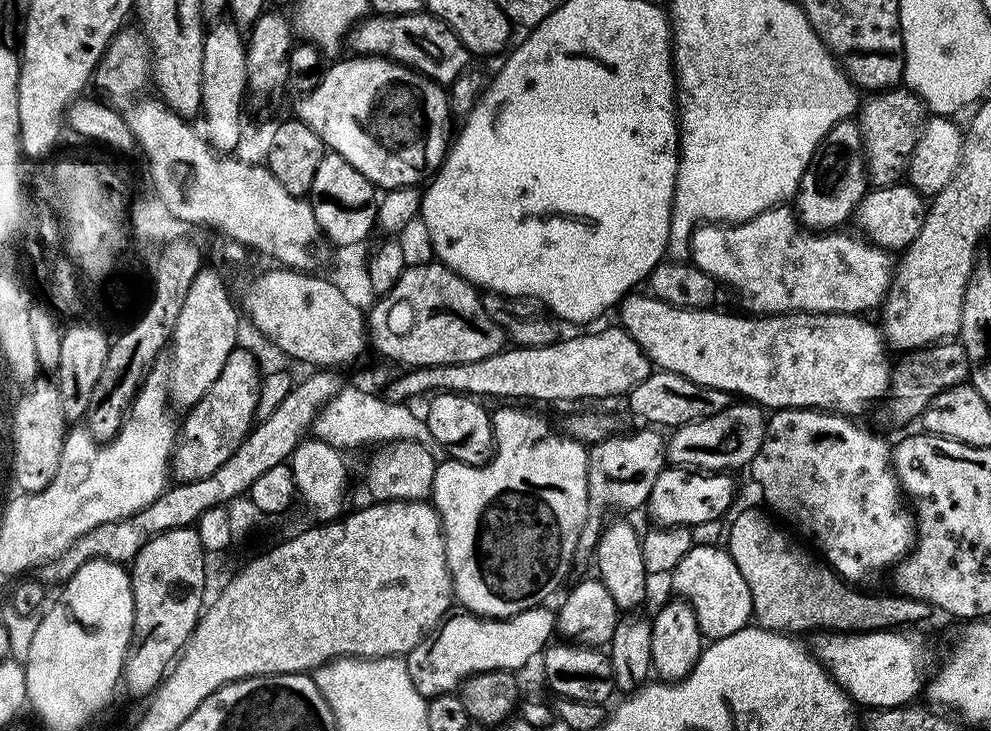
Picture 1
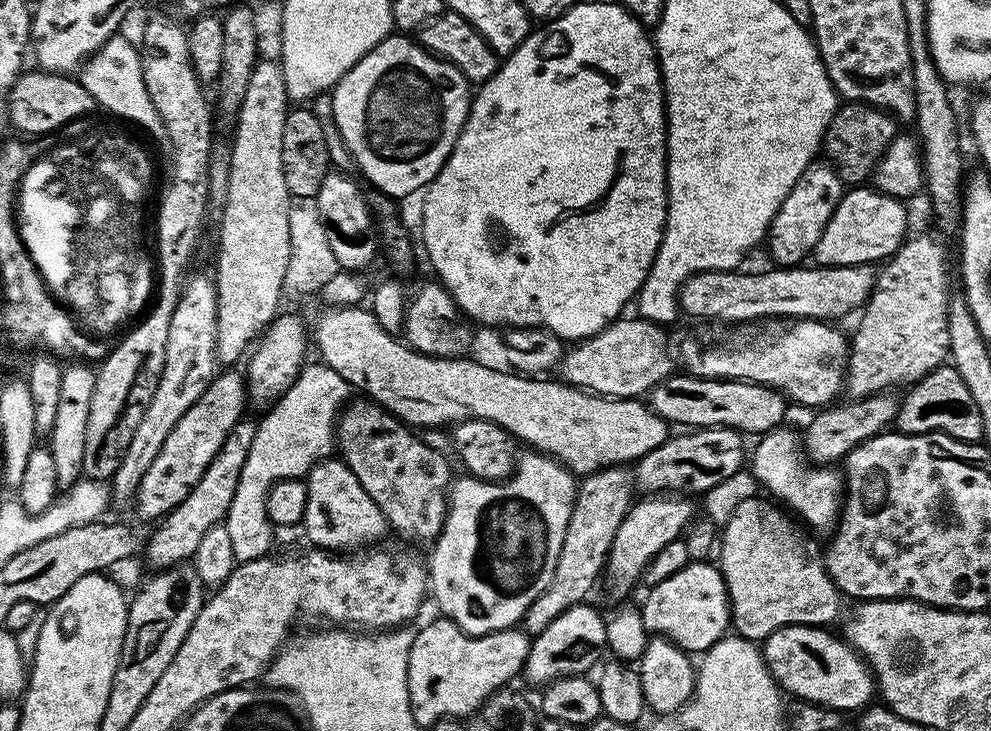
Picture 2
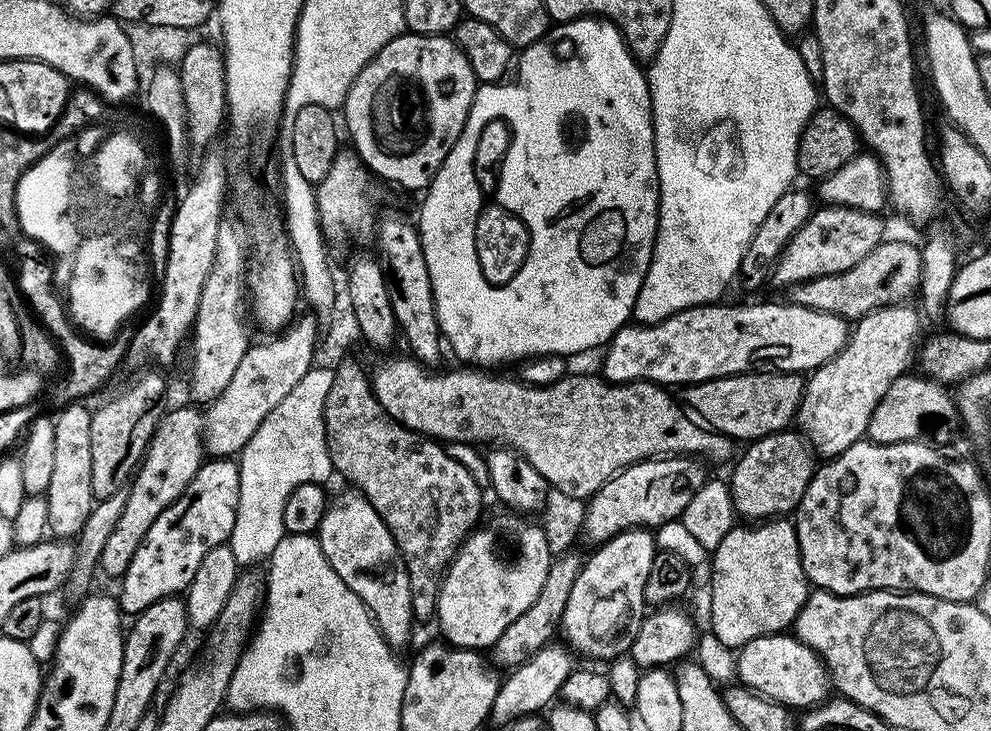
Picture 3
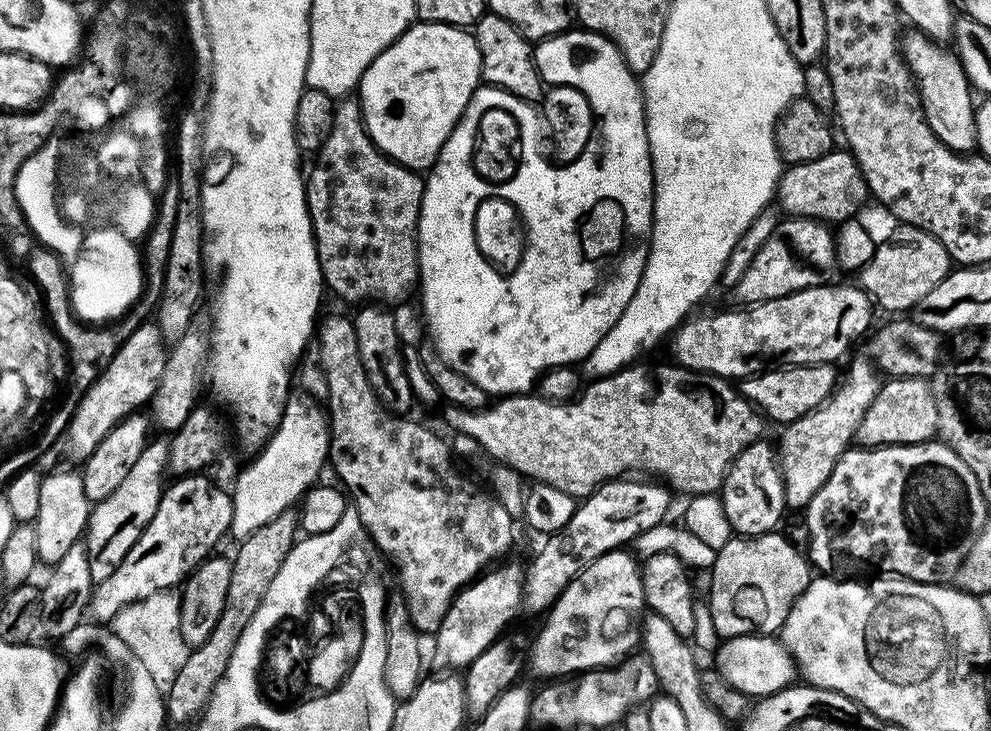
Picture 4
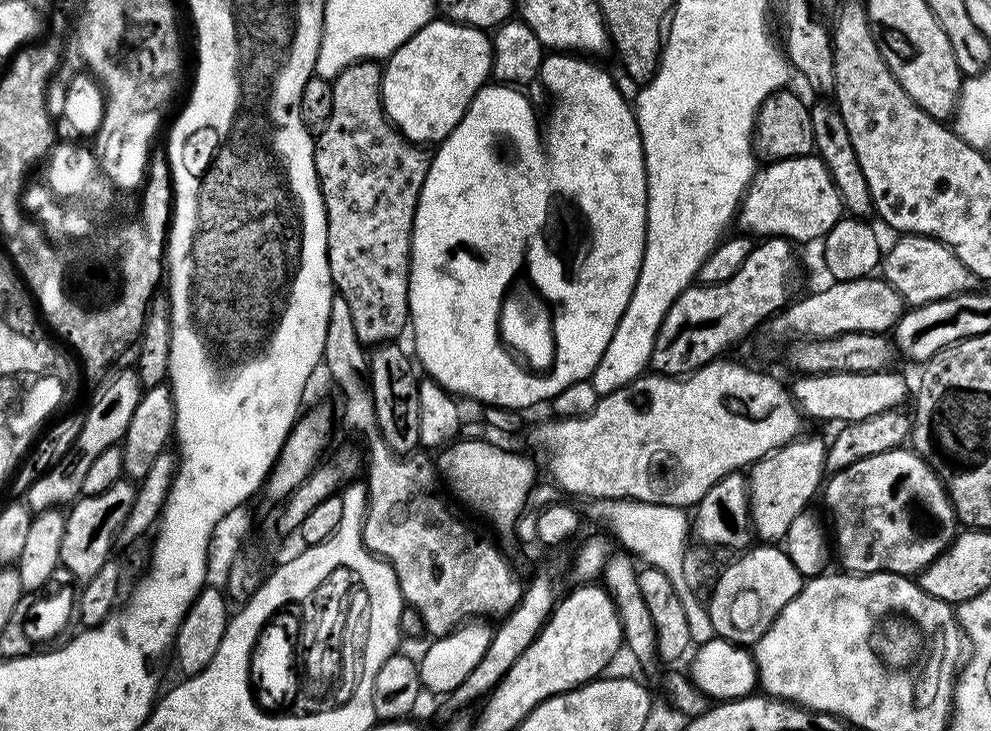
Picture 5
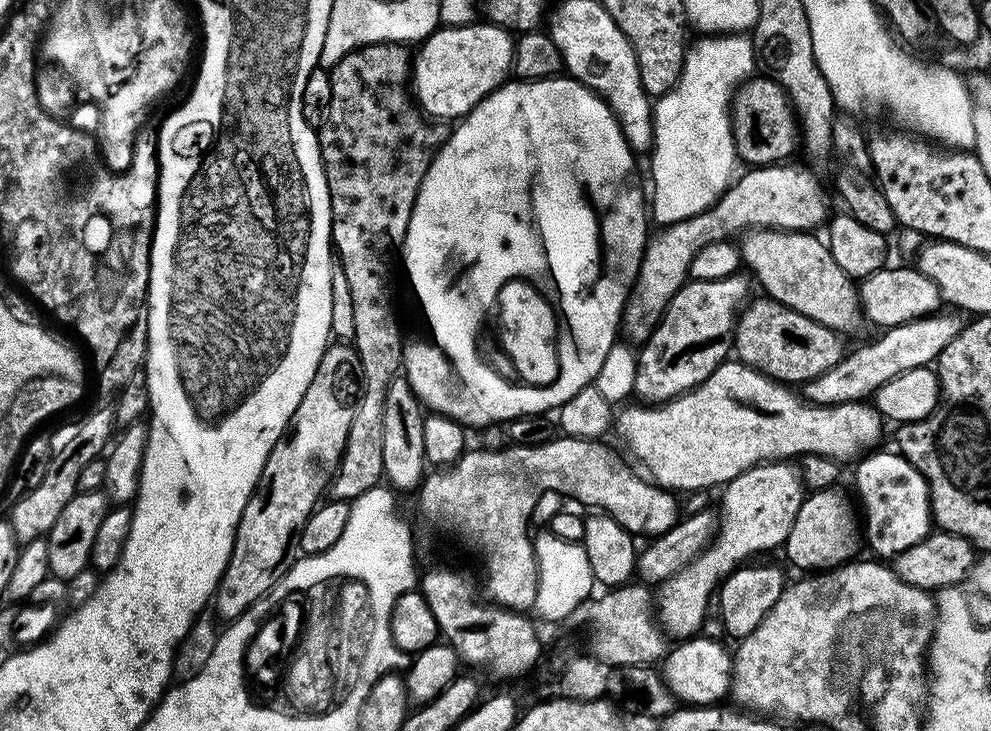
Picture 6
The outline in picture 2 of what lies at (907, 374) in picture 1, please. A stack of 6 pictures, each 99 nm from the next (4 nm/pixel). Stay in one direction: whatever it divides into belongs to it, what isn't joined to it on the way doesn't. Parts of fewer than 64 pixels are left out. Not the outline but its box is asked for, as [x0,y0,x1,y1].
[802,394,898,466]

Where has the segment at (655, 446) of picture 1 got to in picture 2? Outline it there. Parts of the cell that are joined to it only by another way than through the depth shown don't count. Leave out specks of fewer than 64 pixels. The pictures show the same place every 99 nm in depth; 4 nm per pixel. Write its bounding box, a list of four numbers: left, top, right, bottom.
[522,466,634,637]

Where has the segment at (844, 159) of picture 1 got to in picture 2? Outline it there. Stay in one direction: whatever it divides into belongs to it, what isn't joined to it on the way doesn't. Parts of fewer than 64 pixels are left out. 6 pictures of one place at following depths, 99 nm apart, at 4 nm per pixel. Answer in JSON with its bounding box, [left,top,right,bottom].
[766,162,846,266]

